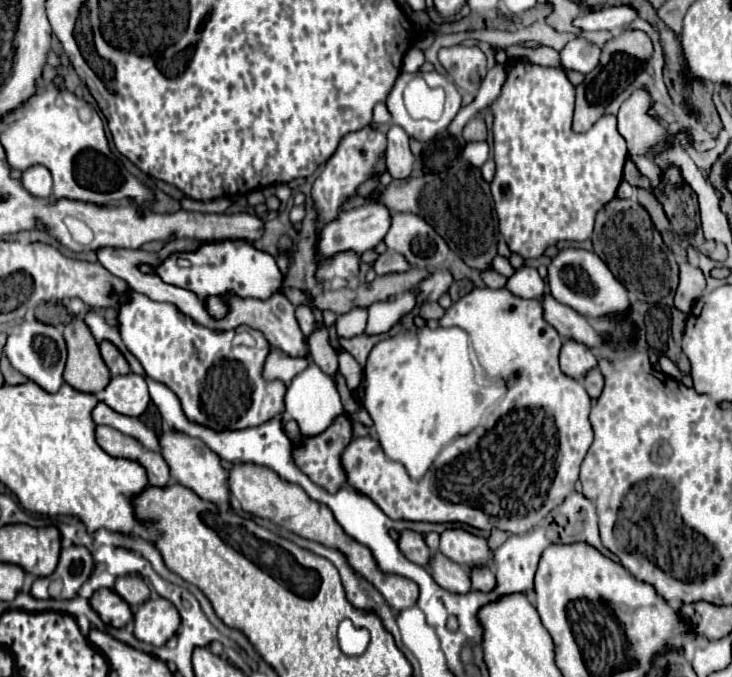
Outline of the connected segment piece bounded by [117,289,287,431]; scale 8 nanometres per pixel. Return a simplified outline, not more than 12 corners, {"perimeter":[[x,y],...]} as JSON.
{"perimeter":[[127,289],[117,321],[147,377],[213,431],[285,411],[271,349]]}

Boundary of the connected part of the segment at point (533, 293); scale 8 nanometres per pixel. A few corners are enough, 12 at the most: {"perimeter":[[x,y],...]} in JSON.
{"perimeter":[[533,267],[517,269],[507,289],[525,299],[543,299],[547,285]]}

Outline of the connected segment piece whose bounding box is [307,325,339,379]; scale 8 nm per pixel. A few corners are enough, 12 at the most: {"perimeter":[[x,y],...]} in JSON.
{"perimeter":[[317,325],[311,359],[323,373],[335,379],[339,363],[329,345],[327,329]]}

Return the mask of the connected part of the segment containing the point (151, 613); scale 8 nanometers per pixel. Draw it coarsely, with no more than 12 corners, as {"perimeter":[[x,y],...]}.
{"perimeter":[[163,597],[133,615],[139,641],[161,647],[175,635],[179,613]]}

